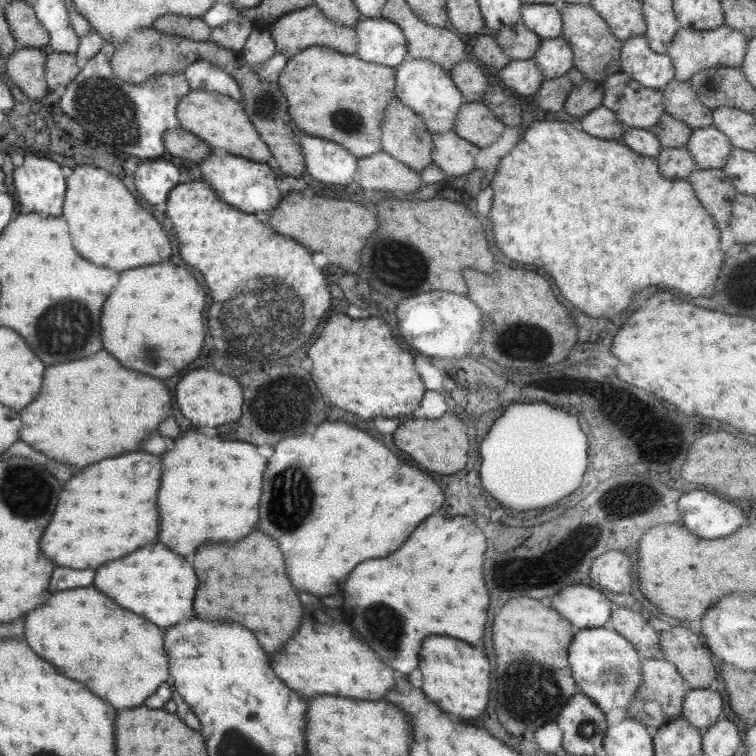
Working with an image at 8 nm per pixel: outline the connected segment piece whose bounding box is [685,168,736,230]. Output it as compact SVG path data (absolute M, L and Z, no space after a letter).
M695 168L685 179L694 191L695 197L719 230L728 225L731 216L731 199L736 191L722 168L700 170Z

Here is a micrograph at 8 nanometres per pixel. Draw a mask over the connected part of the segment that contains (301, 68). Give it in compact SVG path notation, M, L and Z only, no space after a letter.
M315 46L305 47L285 62L279 74L279 90L287 100L292 123L302 133L341 145L355 158L365 158L381 150L381 117L383 109L395 99L394 68L363 62L356 55L339 54L335 50Z

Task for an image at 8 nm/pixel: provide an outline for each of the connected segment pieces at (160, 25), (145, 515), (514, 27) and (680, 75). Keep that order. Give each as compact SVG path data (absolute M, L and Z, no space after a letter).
M165 14L160 16L153 21L151 28L161 34L179 36L195 42L207 41L210 33L210 28L203 21L179 15L168 16Z
M131 452L125 456L105 458L101 462L89 464L81 474L63 484L53 520L39 538L41 552L57 566L67 566L73 570L83 568L95 570L99 564L109 562L111 558L121 558L123 554L129 554L131 550L137 550L139 546L153 542L159 532L159 514L155 506L159 478L161 478L161 464L159 458L151 454Z
M521 22L503 26L494 35L499 48L511 60L527 60L533 58L539 48L541 38L531 32Z
M723 24L711 30L679 29L667 47L674 68L674 79L688 81L699 70L711 67L739 67L745 56L748 39L737 29Z

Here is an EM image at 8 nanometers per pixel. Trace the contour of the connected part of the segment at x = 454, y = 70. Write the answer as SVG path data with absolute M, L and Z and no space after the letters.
M474 60L457 62L448 70L448 75L465 102L481 102L489 84L480 63Z

